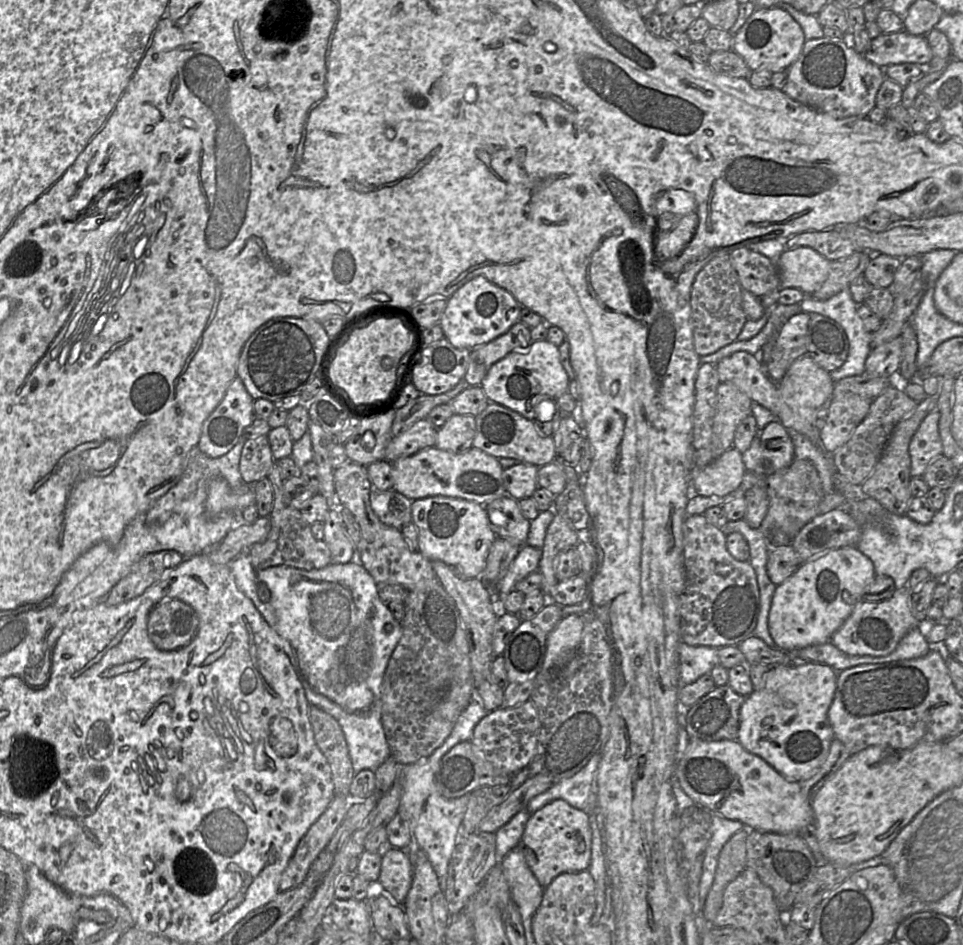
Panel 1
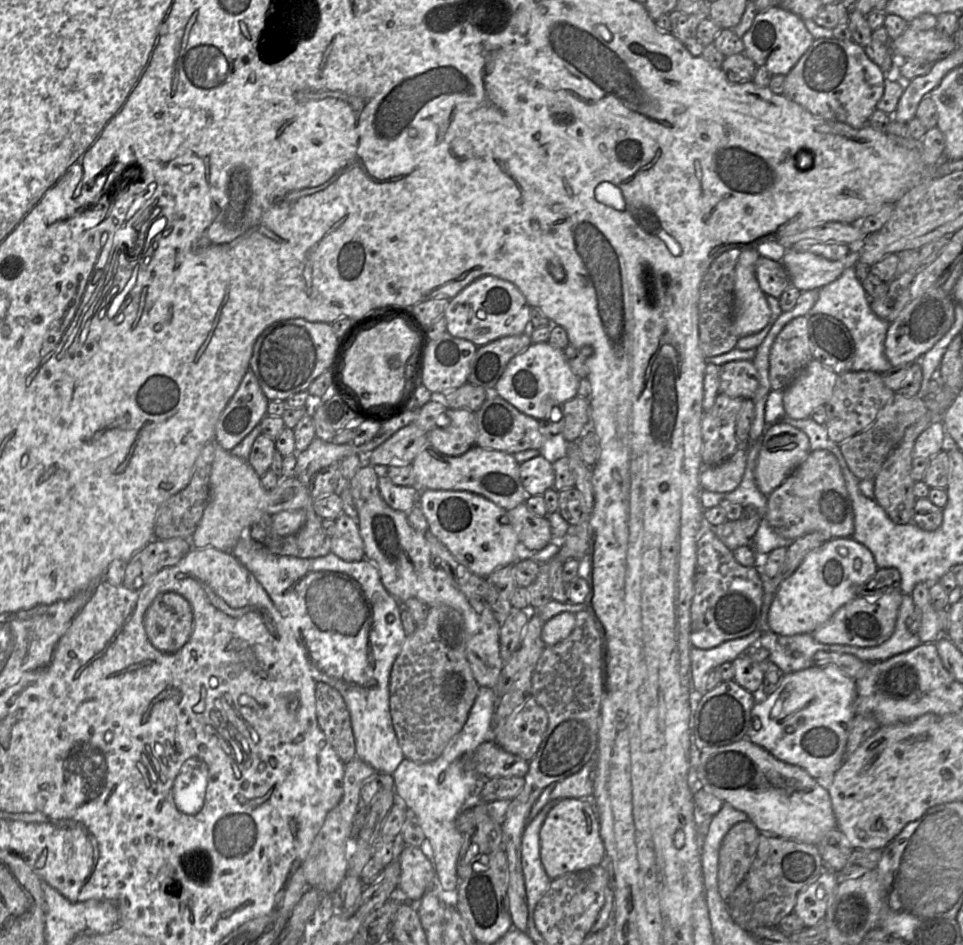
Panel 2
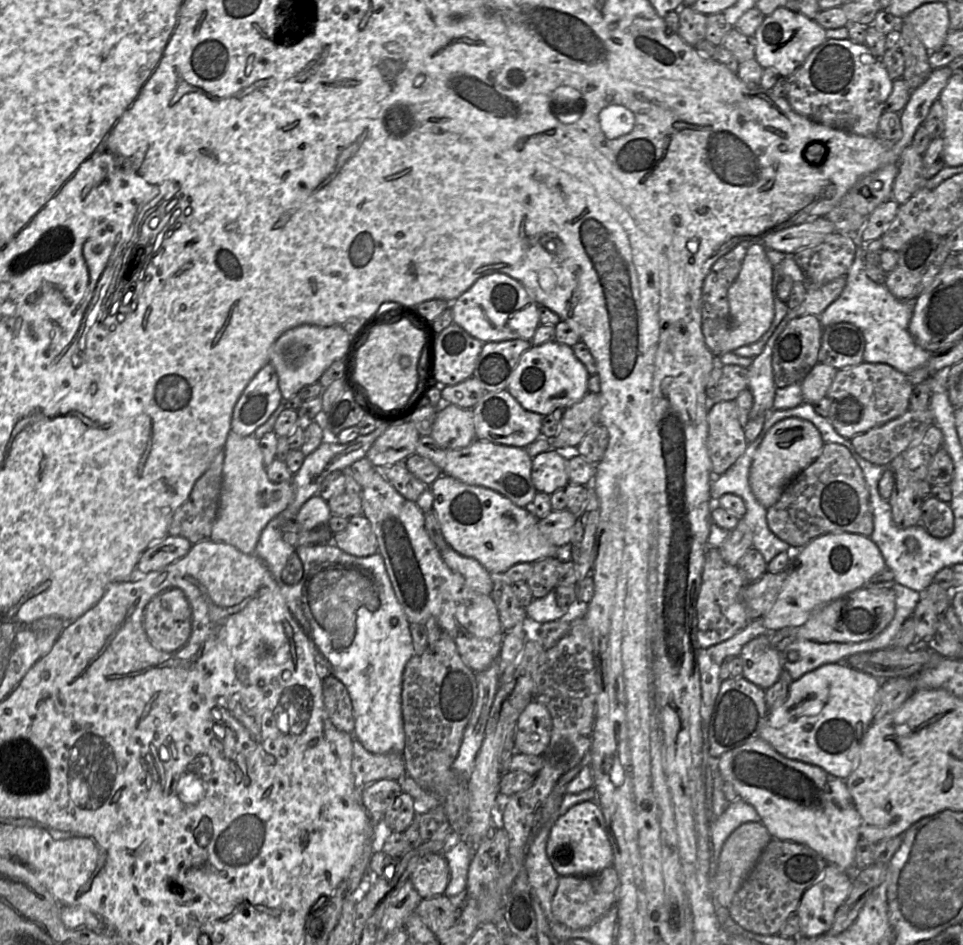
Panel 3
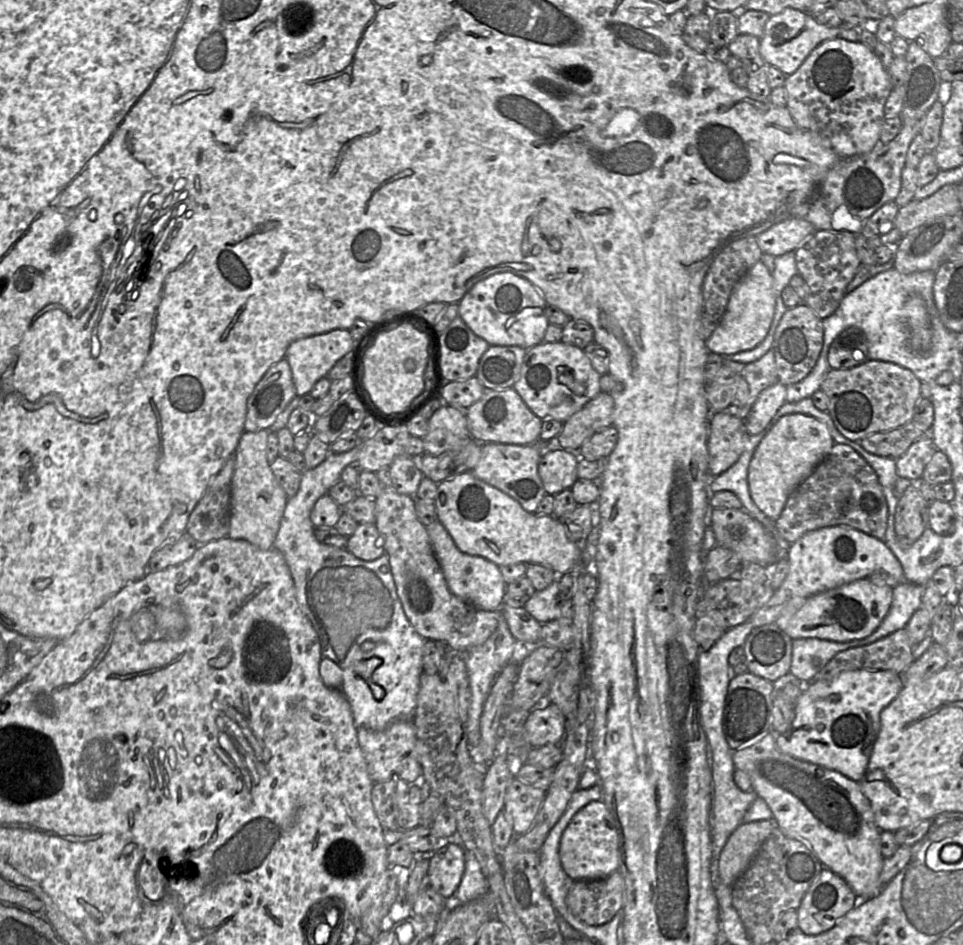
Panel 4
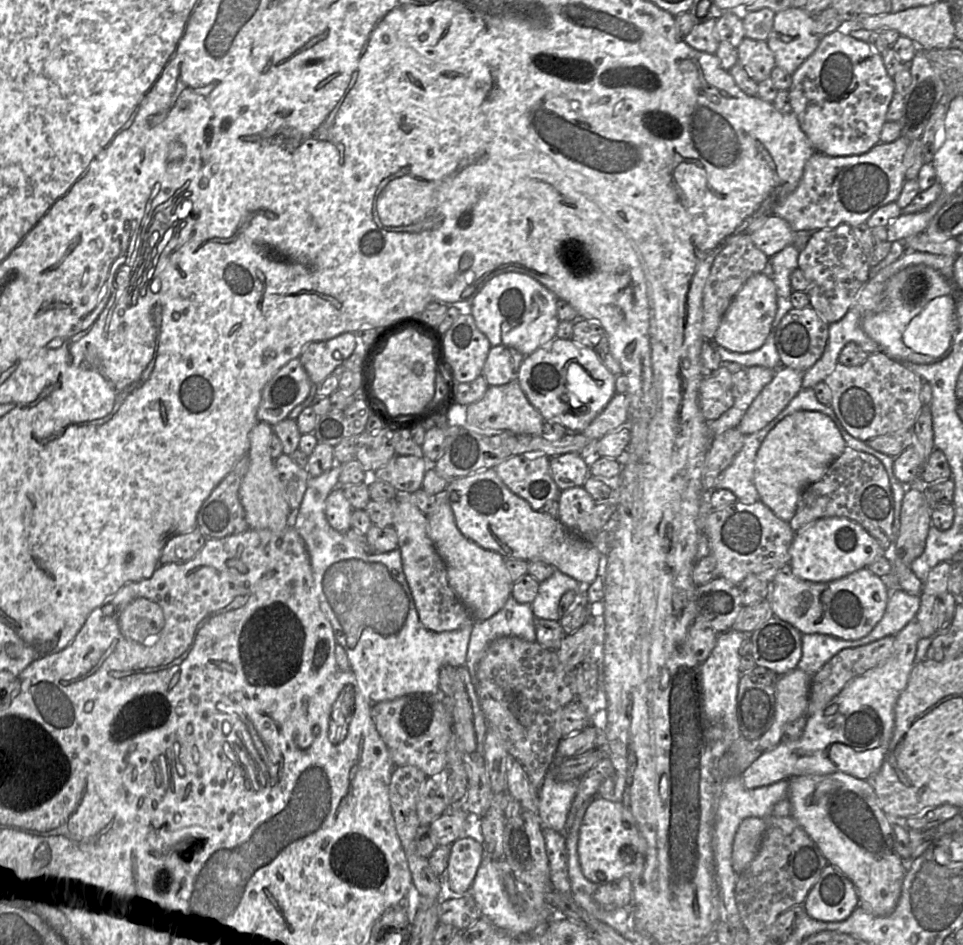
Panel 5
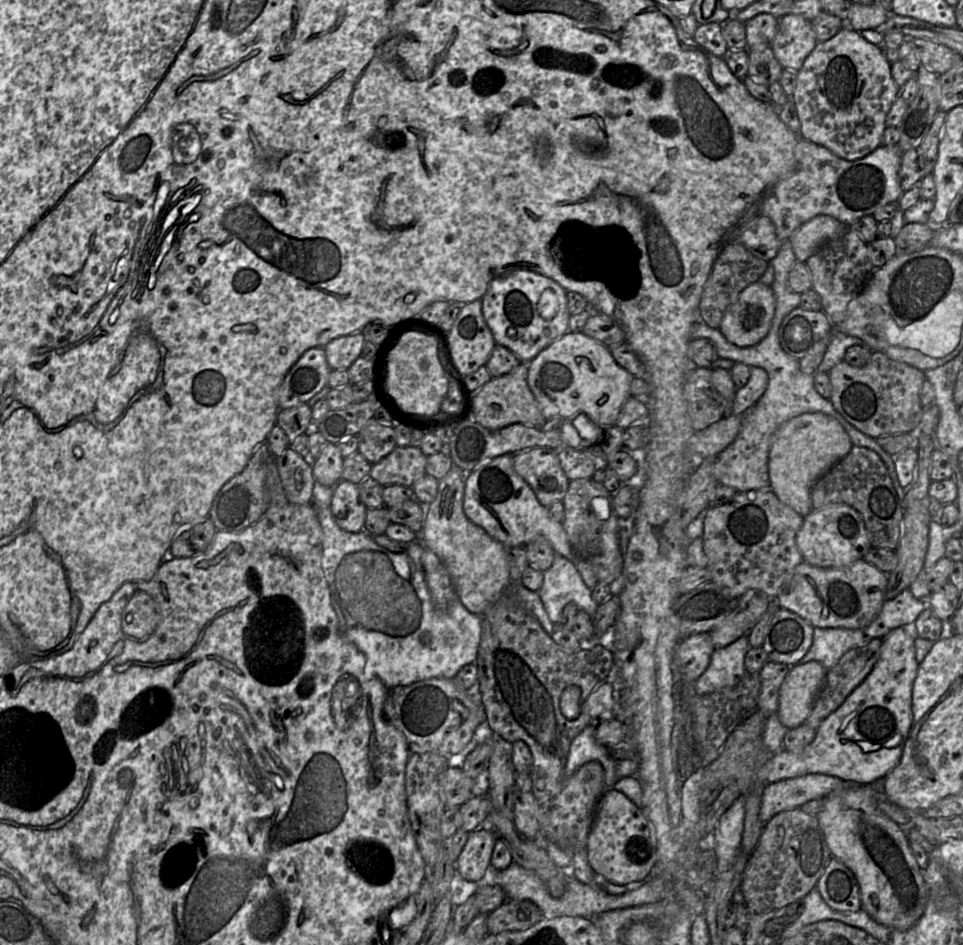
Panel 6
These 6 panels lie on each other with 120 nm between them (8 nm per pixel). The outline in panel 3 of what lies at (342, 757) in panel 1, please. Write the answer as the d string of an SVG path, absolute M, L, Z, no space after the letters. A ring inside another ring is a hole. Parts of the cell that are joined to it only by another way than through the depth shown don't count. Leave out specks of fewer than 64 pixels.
M333 676L322 679L322 696L327 715L334 727L353 735L354 718L350 697L344 685Z

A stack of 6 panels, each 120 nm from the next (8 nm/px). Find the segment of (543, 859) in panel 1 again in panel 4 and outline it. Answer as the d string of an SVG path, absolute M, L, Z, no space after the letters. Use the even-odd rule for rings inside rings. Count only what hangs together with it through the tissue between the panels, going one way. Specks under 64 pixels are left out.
M592 801L573 816L561 836L559 857L563 870L574 881L600 879L618 871L618 833L605 802Z

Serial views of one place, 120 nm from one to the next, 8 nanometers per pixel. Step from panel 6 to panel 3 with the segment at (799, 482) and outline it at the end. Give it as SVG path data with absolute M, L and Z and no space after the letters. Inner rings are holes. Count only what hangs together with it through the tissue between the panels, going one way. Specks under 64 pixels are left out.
M786 418L772 426L756 450L750 467L749 484L756 500L766 509L780 498L784 488L821 454L824 441L818 429L801 418Z

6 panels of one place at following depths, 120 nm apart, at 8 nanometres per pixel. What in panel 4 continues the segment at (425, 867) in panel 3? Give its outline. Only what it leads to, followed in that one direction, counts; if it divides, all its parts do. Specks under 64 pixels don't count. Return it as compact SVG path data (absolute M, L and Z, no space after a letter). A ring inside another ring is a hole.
M459 842L449 843L429 858L428 885L445 899L457 890L464 870L464 847Z

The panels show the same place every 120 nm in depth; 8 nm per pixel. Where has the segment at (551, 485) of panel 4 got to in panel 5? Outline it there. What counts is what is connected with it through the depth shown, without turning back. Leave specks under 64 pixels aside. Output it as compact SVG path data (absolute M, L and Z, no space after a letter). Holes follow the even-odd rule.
M565 453L550 457L551 475L560 491L583 486L590 476L589 458L579 453Z

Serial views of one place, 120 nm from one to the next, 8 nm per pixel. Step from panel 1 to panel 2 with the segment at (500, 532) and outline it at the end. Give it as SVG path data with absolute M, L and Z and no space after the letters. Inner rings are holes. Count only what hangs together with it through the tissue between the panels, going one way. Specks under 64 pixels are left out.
M525 503L508 510L500 522L513 525L520 543L528 551L537 552L551 542L552 531L549 520L546 516L535 515Z

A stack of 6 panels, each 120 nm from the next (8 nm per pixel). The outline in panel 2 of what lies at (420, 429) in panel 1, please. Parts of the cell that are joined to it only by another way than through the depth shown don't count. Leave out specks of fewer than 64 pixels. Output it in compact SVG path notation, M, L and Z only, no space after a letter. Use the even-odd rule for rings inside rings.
M411 423L364 457L364 461L379 470L406 466L412 463L428 442L428 433Z

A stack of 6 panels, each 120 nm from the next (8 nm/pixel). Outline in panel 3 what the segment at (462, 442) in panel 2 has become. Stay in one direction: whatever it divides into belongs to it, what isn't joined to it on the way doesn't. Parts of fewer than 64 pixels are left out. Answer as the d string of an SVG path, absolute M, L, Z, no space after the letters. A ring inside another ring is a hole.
M443 404L438 409L430 437L446 449L469 446L477 439L473 411L454 404Z

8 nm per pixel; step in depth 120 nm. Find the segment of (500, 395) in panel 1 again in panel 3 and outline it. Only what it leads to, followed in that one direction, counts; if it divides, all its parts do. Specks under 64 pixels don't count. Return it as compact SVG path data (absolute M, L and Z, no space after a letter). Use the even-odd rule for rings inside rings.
M548 341L532 345L521 355L507 390L524 409L546 416L558 408L566 409L579 402L589 392L589 376L587 368L575 356L571 346Z

